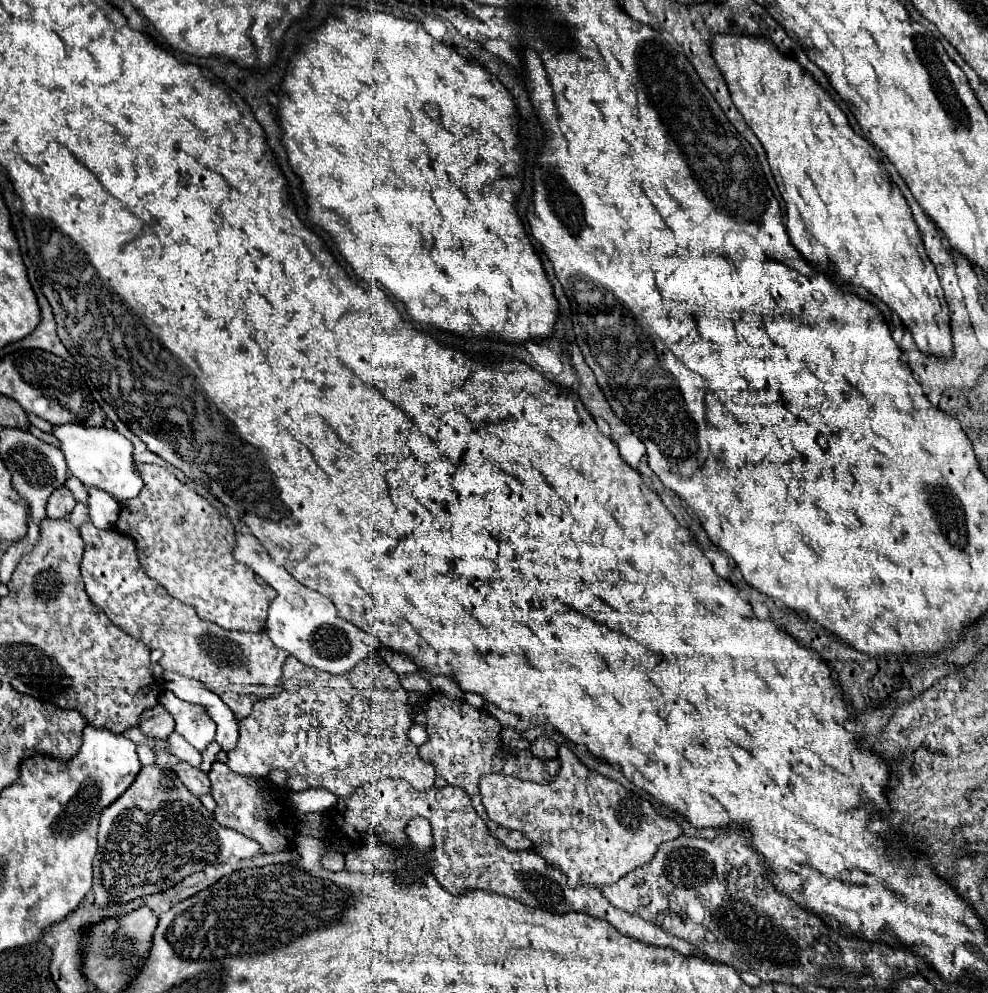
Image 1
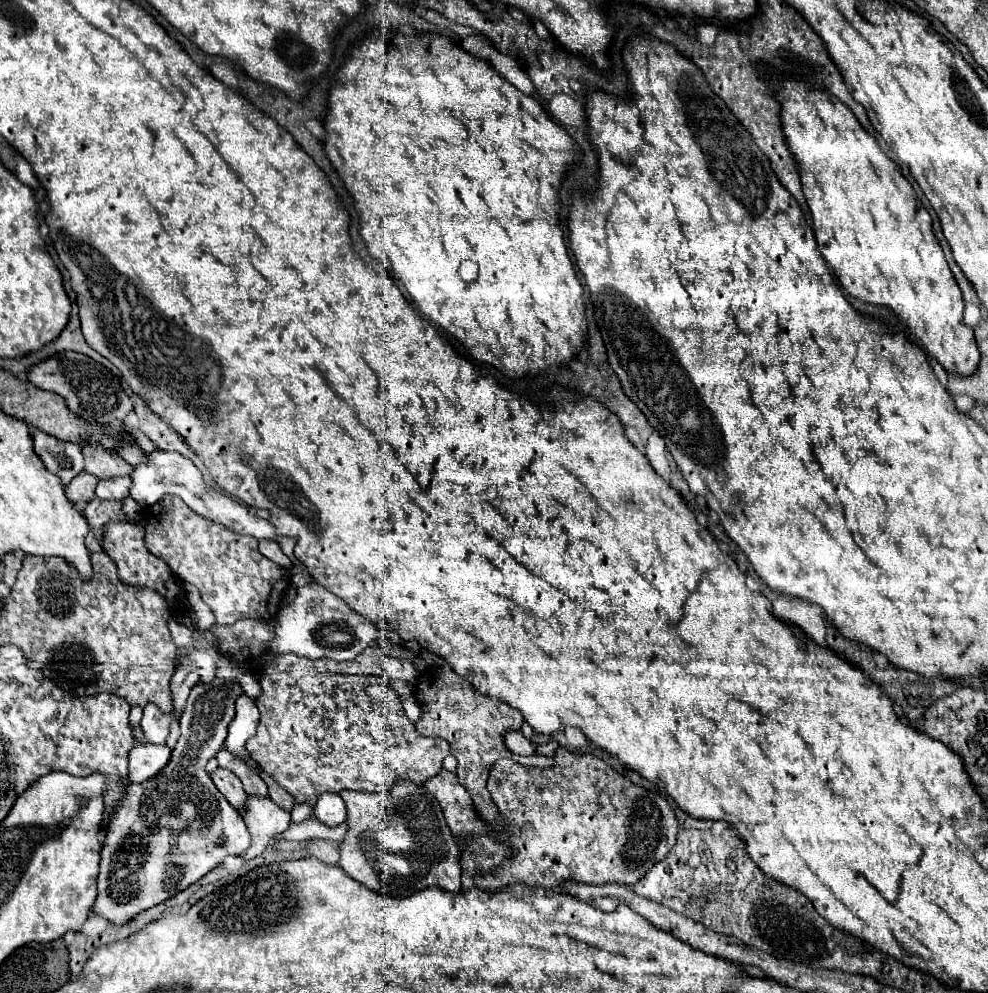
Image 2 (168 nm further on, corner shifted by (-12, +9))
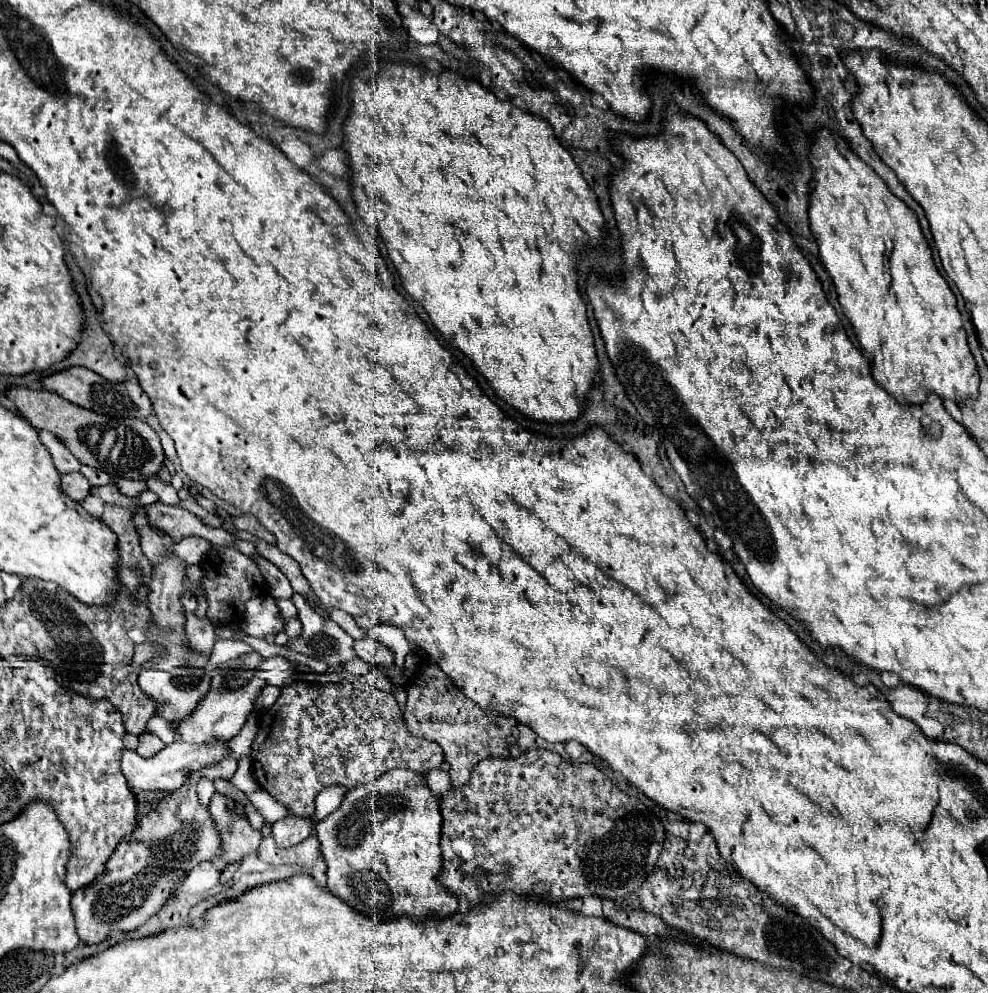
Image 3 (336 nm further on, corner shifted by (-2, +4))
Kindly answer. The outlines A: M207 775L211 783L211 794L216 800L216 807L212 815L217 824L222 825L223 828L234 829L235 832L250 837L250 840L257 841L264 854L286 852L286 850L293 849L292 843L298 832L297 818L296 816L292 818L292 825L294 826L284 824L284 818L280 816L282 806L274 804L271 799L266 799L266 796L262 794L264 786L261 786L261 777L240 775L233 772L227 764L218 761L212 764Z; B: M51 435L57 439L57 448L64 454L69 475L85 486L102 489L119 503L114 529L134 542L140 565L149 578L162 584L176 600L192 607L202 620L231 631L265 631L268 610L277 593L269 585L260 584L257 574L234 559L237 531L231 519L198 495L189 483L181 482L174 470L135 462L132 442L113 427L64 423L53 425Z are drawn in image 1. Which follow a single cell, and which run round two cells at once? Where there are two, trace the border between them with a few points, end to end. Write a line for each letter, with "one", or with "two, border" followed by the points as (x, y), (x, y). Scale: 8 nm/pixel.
A: one
B: two, border (134, 461), (132, 467), (141, 479), (141, 490), (133, 497), (122, 499), (118, 502)

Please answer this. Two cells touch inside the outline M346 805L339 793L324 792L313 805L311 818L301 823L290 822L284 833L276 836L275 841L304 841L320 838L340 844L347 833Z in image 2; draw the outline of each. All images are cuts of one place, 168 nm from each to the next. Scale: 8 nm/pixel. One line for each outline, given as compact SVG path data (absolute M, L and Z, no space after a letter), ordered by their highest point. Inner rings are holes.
M324 792L319 795L316 804L313 805L311 818L318 818L329 827L337 827L345 823L347 812L346 805L339 793Z
M308 818L301 823L290 822L290 826L284 833L276 836L275 841L304 841L320 838L322 840L331 840L340 844L345 839L347 833L347 823L341 823L337 827L329 827L318 818Z

